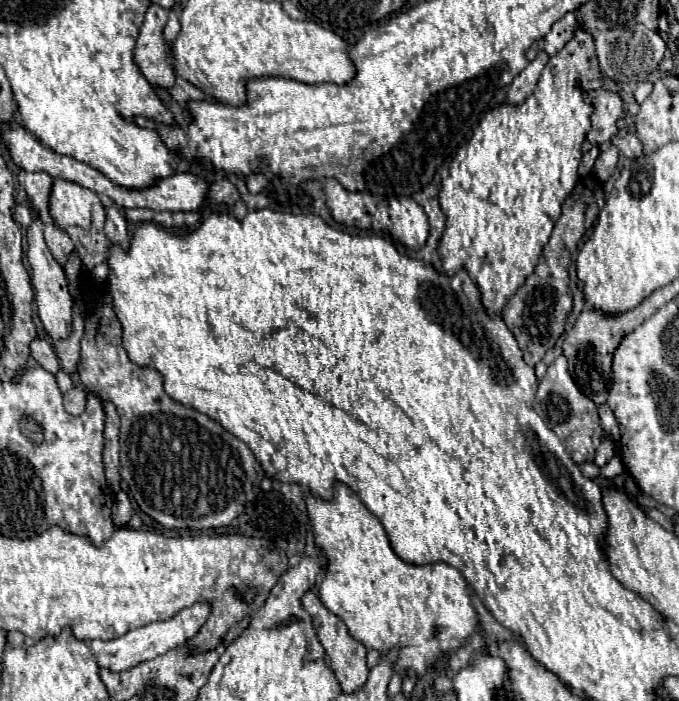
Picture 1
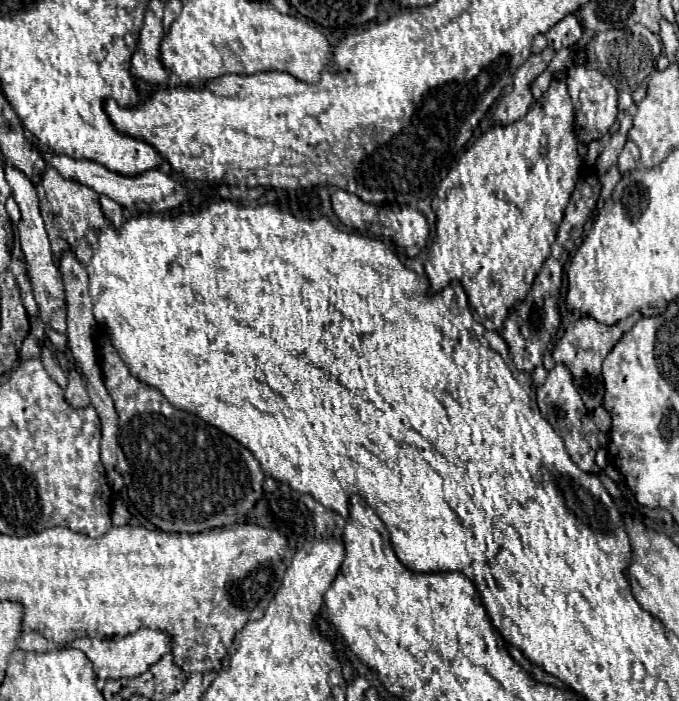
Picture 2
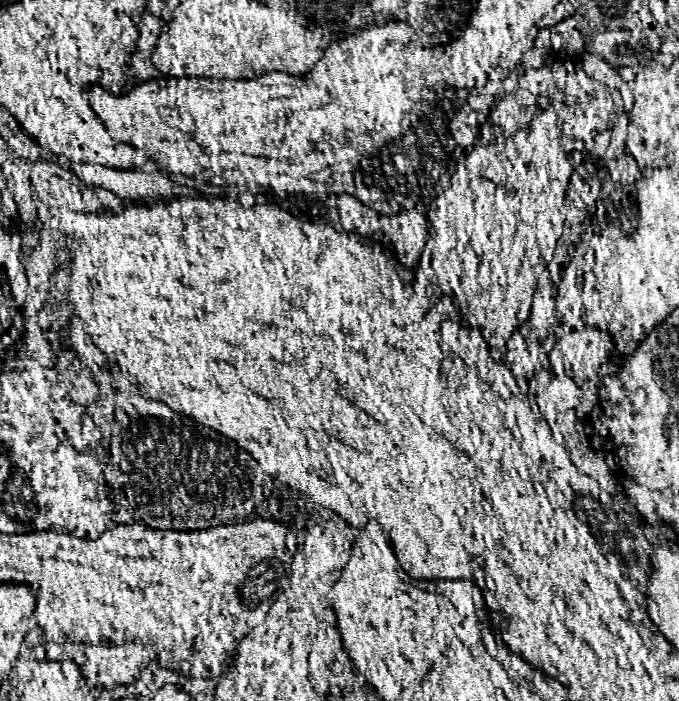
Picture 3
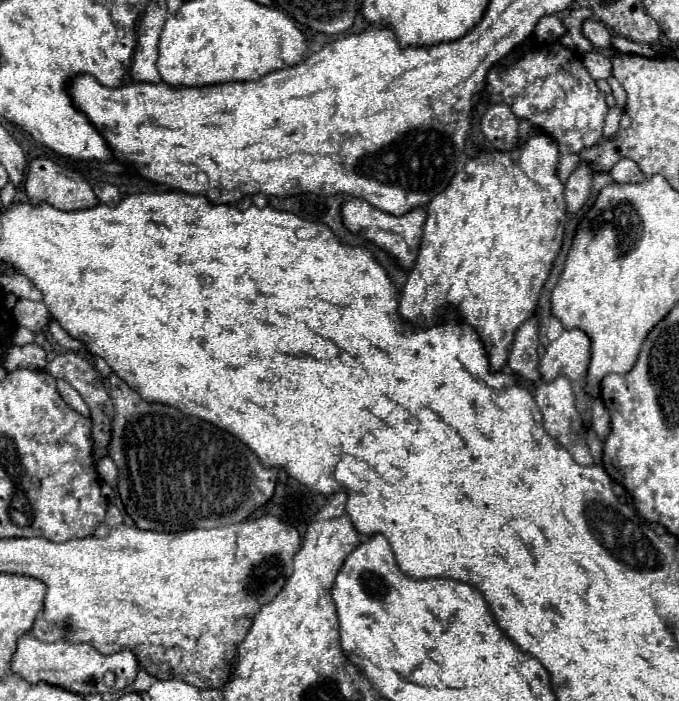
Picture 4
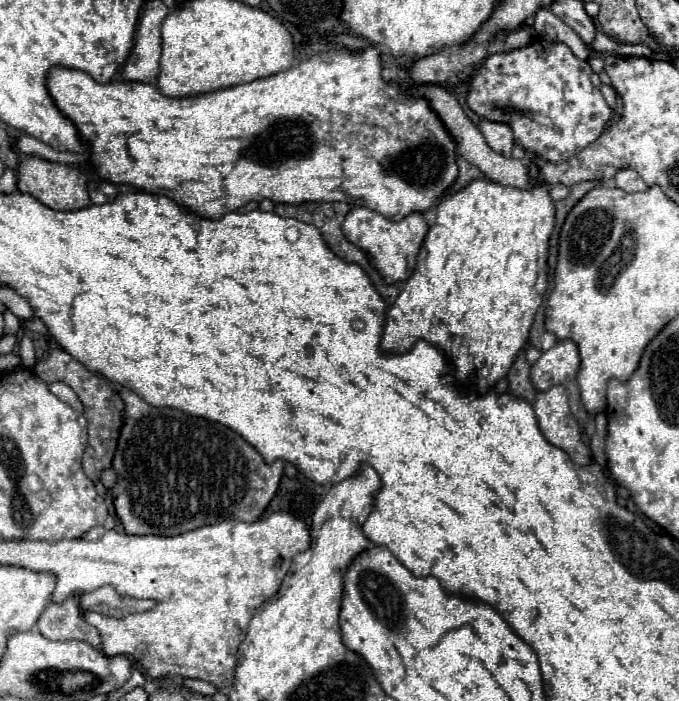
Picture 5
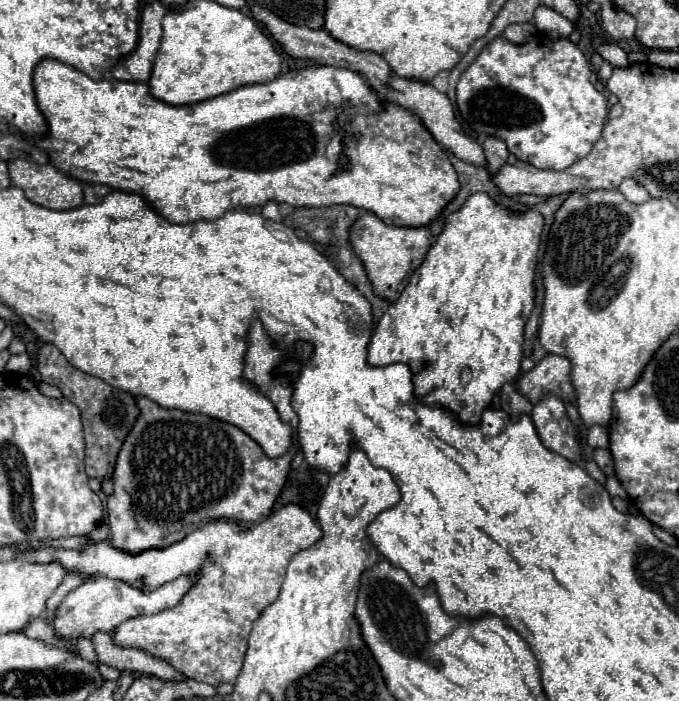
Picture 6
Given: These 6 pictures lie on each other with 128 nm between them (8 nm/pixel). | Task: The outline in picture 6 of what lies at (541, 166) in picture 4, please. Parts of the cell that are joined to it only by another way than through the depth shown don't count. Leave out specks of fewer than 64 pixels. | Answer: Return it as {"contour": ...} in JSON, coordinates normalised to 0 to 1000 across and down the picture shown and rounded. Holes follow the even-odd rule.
{"contour":[[[716,274],[692,277],[689,285],[654,311],[654,328],[630,357],[624,374],[604,394],[601,408],[560,454],[542,494],[548,522],[595,516],[610,531],[613,565],[636,579],[666,585],[677,602],[704,605],[725,565],[766,531],[772,465],[786,439],[786,391],[792,377],[801,311],[792,300],[751,302]]]}

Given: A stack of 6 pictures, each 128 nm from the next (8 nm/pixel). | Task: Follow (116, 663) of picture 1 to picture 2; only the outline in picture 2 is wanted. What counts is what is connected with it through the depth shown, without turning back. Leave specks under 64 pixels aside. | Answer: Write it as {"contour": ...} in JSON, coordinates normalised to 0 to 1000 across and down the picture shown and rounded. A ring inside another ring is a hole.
{"contour":[[[206,896],[197,904],[189,904],[177,913],[147,913],[147,910],[115,910],[103,916],[100,922],[121,927],[133,944],[138,947],[138,961],[147,970],[174,970],[174,967],[194,967],[206,964],[206,959],[215,959],[227,944],[233,944],[242,933],[253,927],[253,913],[247,902],[224,899],[224,896]]]}

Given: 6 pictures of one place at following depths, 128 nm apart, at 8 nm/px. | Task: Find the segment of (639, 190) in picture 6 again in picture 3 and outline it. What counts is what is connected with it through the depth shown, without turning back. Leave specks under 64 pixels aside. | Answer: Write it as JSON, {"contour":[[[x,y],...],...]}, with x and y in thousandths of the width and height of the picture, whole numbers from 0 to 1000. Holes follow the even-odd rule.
{"contour":[[[925,217],[913,220],[901,240],[901,254],[913,262],[931,262],[931,257],[937,257],[940,251],[943,251],[943,240],[940,240],[934,223]]]}

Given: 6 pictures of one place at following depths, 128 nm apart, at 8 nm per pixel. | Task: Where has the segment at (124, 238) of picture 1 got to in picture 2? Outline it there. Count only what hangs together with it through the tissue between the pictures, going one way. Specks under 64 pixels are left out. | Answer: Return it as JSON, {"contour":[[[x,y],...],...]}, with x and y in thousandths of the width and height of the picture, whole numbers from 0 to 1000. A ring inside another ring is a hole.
{"contour":[[[147,280],[147,291],[150,291],[150,302],[156,308],[156,314],[168,322],[168,325],[177,325],[180,317],[183,317],[183,308],[180,308],[180,294],[171,291],[168,285],[162,285],[159,280]]]}

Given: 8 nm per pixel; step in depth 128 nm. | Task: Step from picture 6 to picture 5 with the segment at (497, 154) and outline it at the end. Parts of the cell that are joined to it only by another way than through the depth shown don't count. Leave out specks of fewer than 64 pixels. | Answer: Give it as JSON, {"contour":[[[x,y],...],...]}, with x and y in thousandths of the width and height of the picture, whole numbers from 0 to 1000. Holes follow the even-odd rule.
{"contour":[[[710,171],[704,177],[707,188],[713,191],[713,197],[719,200],[719,208],[728,217],[736,217],[739,223],[754,223],[754,208],[757,208],[757,194],[754,194],[754,183],[742,174],[722,174],[722,171]]]}

